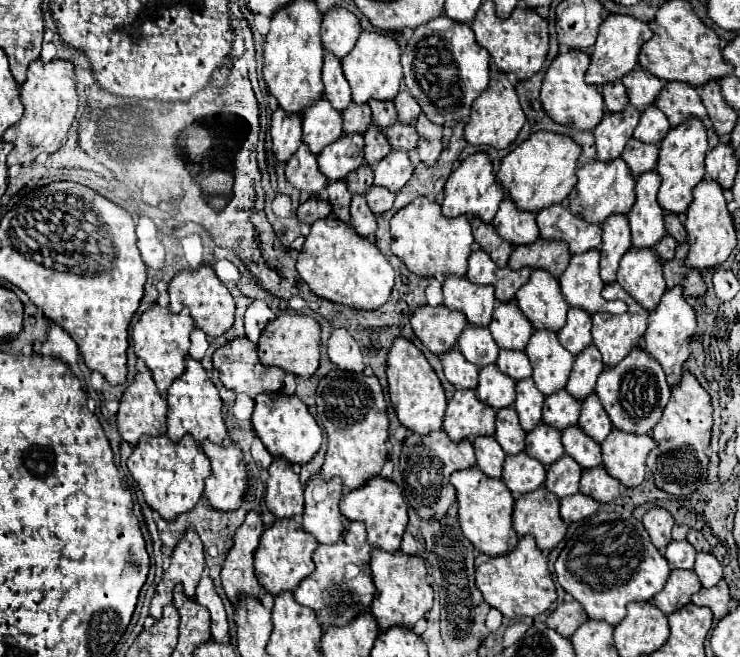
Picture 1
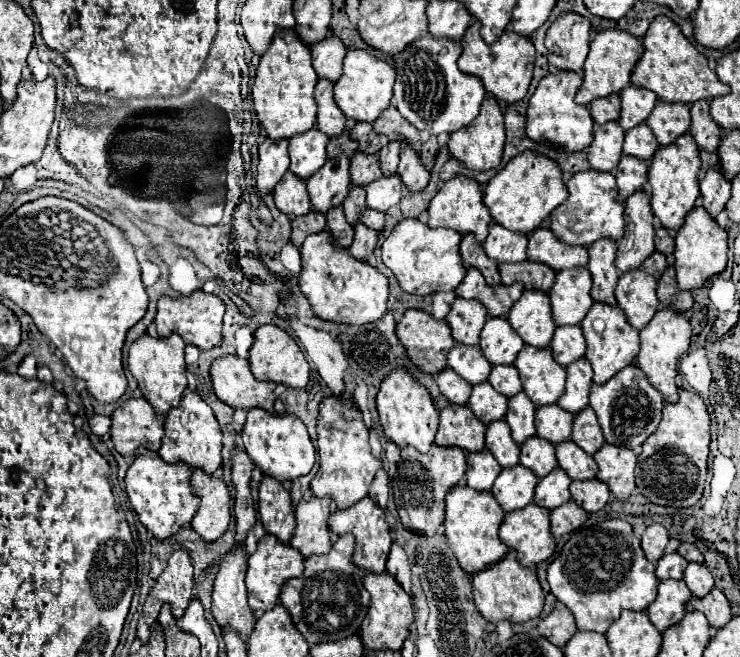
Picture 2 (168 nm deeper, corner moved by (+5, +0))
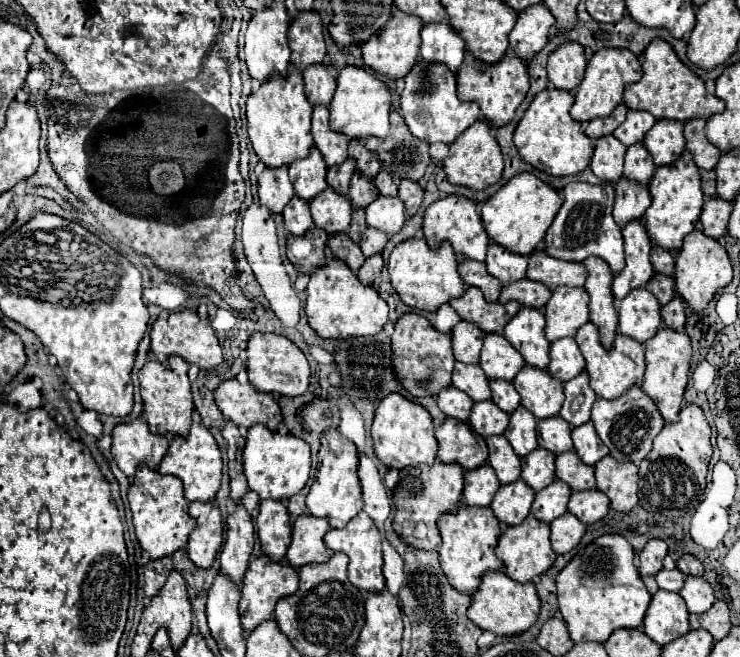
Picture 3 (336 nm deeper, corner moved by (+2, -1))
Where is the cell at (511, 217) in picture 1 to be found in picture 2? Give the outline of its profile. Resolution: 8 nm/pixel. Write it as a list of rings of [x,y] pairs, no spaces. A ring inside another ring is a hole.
[[[494,223],[482,247],[484,253],[498,263],[520,263],[526,259],[526,245],[528,239],[524,235],[516,235]]]

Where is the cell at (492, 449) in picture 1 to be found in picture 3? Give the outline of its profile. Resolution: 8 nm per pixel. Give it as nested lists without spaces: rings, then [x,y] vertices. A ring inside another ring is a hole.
[[[483,464],[479,466],[479,470],[465,472],[463,500],[469,506],[489,506],[497,490],[499,490],[499,480],[495,478],[491,466]]]

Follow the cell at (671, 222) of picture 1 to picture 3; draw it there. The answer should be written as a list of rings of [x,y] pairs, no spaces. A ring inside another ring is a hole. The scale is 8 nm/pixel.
[[[653,246],[653,252],[651,252],[651,264],[655,268],[655,272],[661,272],[661,274],[673,274],[675,272],[675,256],[671,250],[665,250],[661,246]]]

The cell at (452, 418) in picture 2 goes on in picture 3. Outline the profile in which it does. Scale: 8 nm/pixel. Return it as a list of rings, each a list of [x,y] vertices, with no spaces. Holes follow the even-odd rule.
[[[447,418],[437,428],[439,442],[439,460],[441,462],[457,462],[465,470],[479,468],[487,462],[487,444],[485,440],[471,430],[467,422],[455,422],[455,418]]]

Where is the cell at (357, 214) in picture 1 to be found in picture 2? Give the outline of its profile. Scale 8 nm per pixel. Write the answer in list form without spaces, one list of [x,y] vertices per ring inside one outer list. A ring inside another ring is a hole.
[[[356,225],[356,235],[354,235],[354,243],[348,249],[348,253],[358,259],[358,261],[370,261],[376,243],[378,243],[378,233],[372,233],[372,229],[364,229],[364,225]]]

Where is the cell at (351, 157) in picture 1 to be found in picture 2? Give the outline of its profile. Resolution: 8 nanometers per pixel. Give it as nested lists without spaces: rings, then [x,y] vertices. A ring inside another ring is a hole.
[[[346,157],[328,159],[324,167],[306,181],[310,203],[318,213],[328,213],[328,209],[340,207],[344,203],[350,191],[348,161],[350,159]]]

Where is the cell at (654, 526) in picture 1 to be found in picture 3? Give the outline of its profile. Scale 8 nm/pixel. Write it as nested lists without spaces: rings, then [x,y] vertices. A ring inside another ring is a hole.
[[[651,538],[647,546],[639,552],[639,572],[641,576],[655,576],[663,568],[663,558],[667,554],[665,540]]]

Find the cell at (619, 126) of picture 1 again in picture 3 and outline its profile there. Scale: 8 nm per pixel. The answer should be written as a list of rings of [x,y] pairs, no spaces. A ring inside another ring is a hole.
[[[613,134],[595,140],[595,152],[591,158],[591,170],[601,180],[617,182],[623,176],[623,156],[627,146],[619,142]]]

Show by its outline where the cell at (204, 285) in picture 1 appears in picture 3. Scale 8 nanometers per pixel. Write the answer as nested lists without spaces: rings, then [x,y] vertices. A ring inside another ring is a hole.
[[[181,310],[181,312],[171,312],[165,320],[155,320],[151,326],[151,350],[157,360],[167,362],[169,354],[183,356],[189,364],[197,364],[201,370],[209,370],[217,364],[223,362],[221,346],[217,340],[217,334],[211,326],[209,318],[199,318],[197,312],[193,310]]]

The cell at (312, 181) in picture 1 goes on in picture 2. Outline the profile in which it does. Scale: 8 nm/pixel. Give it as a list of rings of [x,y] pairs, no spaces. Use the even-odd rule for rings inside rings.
[[[286,173],[286,177],[274,189],[274,203],[276,207],[288,217],[300,217],[310,213],[308,191],[304,189],[304,181]]]

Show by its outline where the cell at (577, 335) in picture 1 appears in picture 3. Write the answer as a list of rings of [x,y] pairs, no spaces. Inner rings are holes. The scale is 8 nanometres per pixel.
[[[561,338],[551,344],[549,372],[555,378],[567,382],[583,370],[585,370],[585,362],[583,362],[583,354],[581,354],[575,338]]]

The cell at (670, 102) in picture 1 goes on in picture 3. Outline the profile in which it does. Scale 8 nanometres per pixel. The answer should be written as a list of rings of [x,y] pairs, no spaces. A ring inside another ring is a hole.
[[[655,122],[643,144],[651,152],[655,166],[671,164],[685,150],[683,126],[679,126],[679,122]]]

